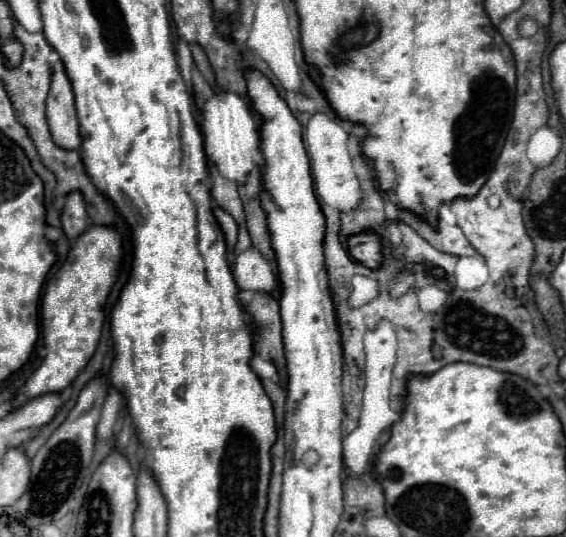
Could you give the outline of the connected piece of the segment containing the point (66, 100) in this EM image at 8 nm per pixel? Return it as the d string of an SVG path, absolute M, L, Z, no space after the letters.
M62 60L52 66L52 84L46 100L46 118L52 136L56 136L56 144L64 144L64 148L80 148L74 92Z

